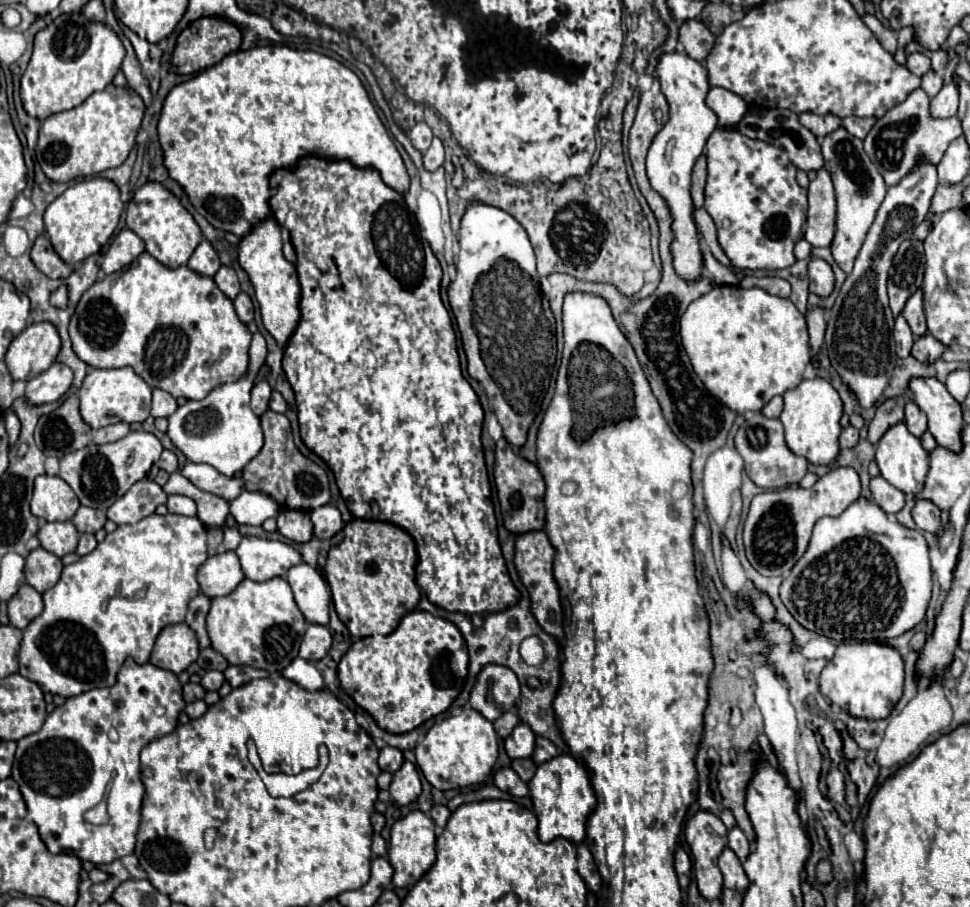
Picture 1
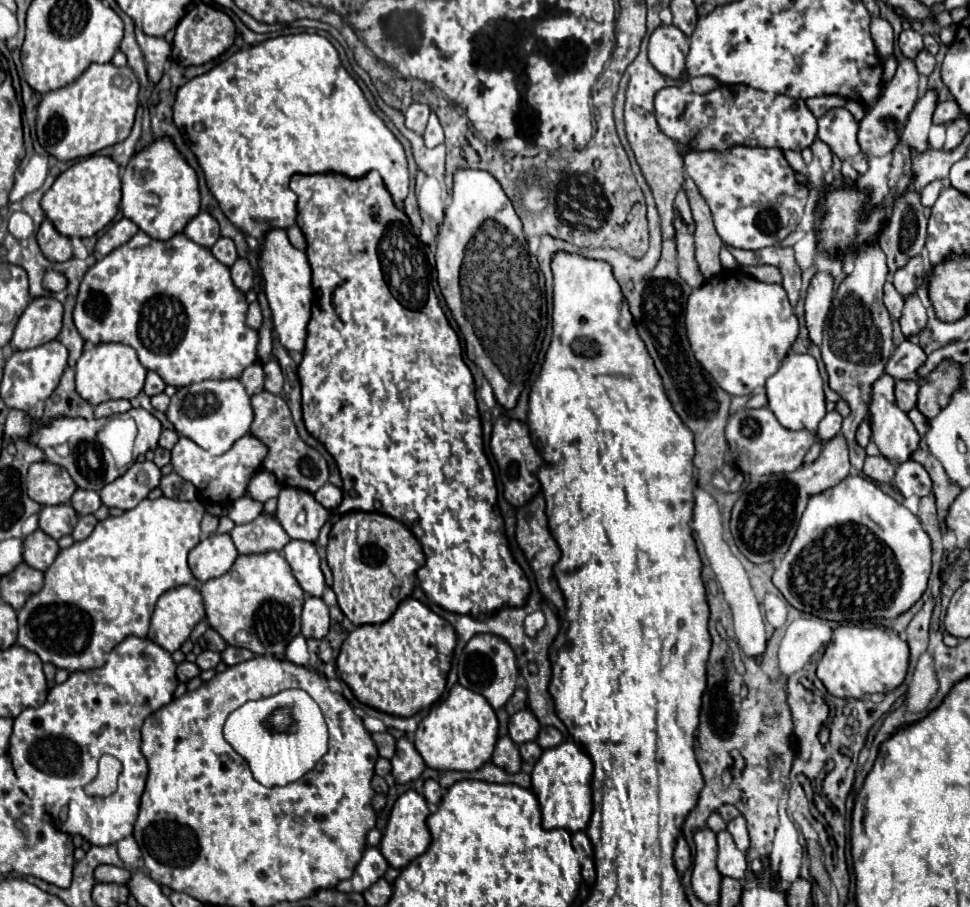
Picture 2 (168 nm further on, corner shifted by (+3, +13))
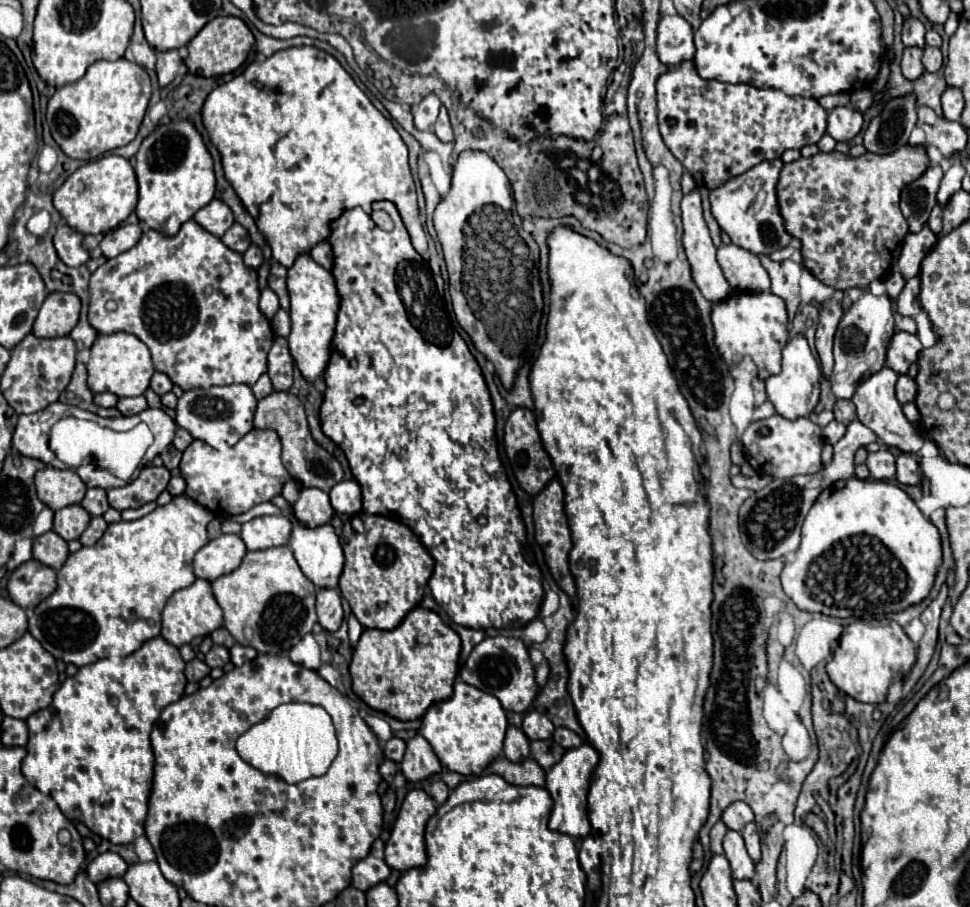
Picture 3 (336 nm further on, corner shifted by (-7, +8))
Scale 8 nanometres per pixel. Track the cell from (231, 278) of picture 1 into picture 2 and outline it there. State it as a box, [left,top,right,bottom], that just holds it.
[212,238,238,268]

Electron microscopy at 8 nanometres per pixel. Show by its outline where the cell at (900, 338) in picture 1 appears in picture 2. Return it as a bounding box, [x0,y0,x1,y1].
[884,280,904,320]

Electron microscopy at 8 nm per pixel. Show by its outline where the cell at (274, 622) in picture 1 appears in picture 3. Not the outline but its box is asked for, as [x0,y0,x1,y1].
[212,545,318,653]

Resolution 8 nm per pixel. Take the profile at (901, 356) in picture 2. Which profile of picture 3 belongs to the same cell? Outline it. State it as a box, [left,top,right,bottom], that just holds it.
[886,331,922,375]

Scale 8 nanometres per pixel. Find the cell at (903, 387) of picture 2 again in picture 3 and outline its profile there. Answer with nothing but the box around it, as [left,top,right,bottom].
[896,375,916,405]

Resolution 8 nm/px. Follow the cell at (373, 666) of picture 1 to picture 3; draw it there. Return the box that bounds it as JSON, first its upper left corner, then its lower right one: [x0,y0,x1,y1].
[350,607,458,721]

